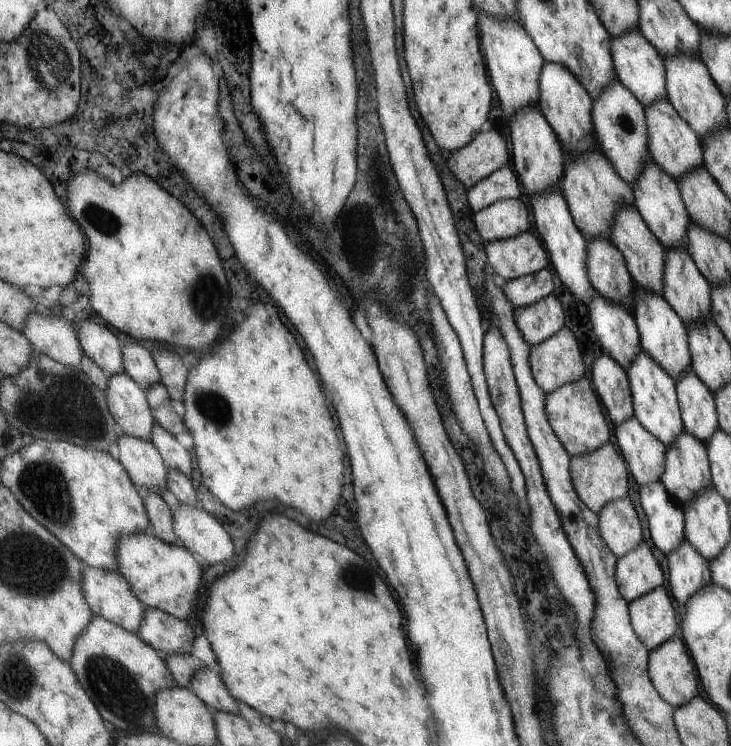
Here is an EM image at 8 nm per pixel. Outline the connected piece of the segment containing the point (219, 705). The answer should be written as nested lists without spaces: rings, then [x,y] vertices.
[[[210,667],[197,670],[191,676],[188,687],[213,710],[240,714],[236,699],[229,693],[219,674]]]

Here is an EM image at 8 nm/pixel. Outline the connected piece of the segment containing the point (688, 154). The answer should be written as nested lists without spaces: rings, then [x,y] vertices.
[[[667,98],[645,107],[647,116],[647,135],[652,160],[662,167],[676,182],[685,175],[704,166],[702,138],[681,117]]]

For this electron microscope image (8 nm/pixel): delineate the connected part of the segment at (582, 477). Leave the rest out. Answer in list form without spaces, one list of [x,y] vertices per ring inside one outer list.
[[[605,442],[604,445],[600,445],[598,449],[588,454],[574,455],[570,466],[570,474],[578,496],[596,514],[610,501],[628,497],[628,470],[622,456],[616,452],[616,448],[610,442]]]

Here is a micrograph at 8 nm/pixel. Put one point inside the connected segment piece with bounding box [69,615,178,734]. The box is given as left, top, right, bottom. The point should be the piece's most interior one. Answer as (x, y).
(121, 673)

